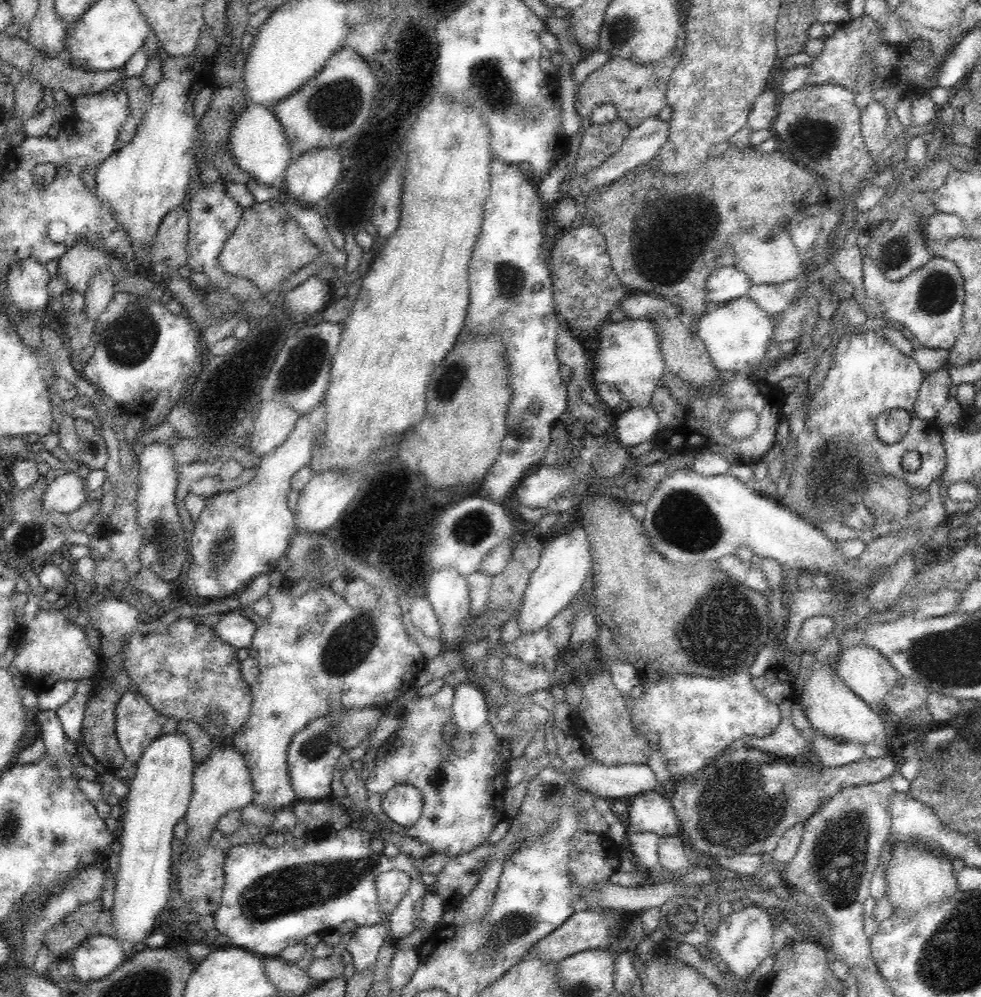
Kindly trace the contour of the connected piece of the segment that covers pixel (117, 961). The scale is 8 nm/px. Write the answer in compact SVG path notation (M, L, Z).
M90 935L82 945L67 957L73 962L78 980L98 980L108 976L126 959L123 946L109 936Z

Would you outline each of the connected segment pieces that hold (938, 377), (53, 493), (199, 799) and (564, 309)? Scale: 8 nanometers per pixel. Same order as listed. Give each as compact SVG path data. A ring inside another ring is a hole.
M945 367L926 375L914 406L914 413L918 418L933 423L938 411L950 398L951 385L951 378Z
M66 472L57 476L49 482L42 499L43 512L70 514L80 508L81 504L91 496L86 482L86 478L82 478L78 472Z
M225 746L213 749L212 754L204 762L197 764L193 772L192 798L183 816L188 826L183 853L195 855L216 830L221 816L233 810L242 810L244 806L252 803L252 794L254 794L252 788L252 777L246 759L236 747Z
M585 221L581 226L575 229L566 228L561 240L559 240L558 244L554 246L554 250L551 250L549 257L550 257L550 268L552 268L553 270L551 272L551 276L553 277L552 286L553 286L553 301L555 304L555 311L557 313L560 312L560 314L564 316L567 325L570 327L570 330L572 330L574 335L576 336L581 332L590 332L590 330L594 330L594 328L597 328L598 330L600 327L602 327L602 324L604 324L604 322L609 320L610 312L612 310L618 309L620 307L620 302L622 302L622 300L624 300L624 298L626 298L626 296L628 295L627 288L620 282L620 279L617 277L617 274L614 272L613 266L611 265L611 260L607 251L607 244L604 235L598 230L598 227Z

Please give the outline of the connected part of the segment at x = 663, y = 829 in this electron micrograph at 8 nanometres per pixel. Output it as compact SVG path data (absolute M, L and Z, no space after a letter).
M660 788L637 794L624 818L629 832L654 832L659 837L676 834L678 832L677 819L672 803L662 795Z

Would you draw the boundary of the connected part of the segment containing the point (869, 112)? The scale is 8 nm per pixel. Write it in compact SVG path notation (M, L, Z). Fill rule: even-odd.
M881 100L870 102L861 109L861 134L870 153L874 159L888 144L884 132L889 122L889 116Z

